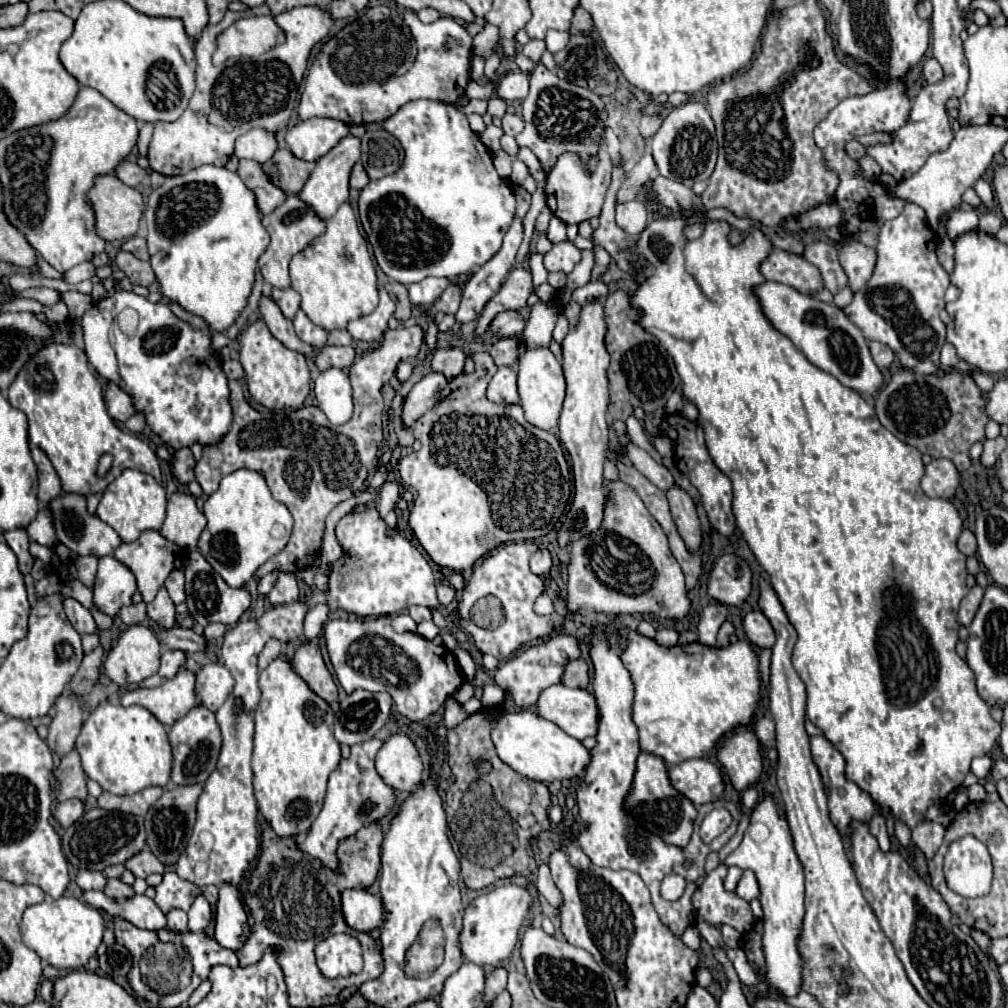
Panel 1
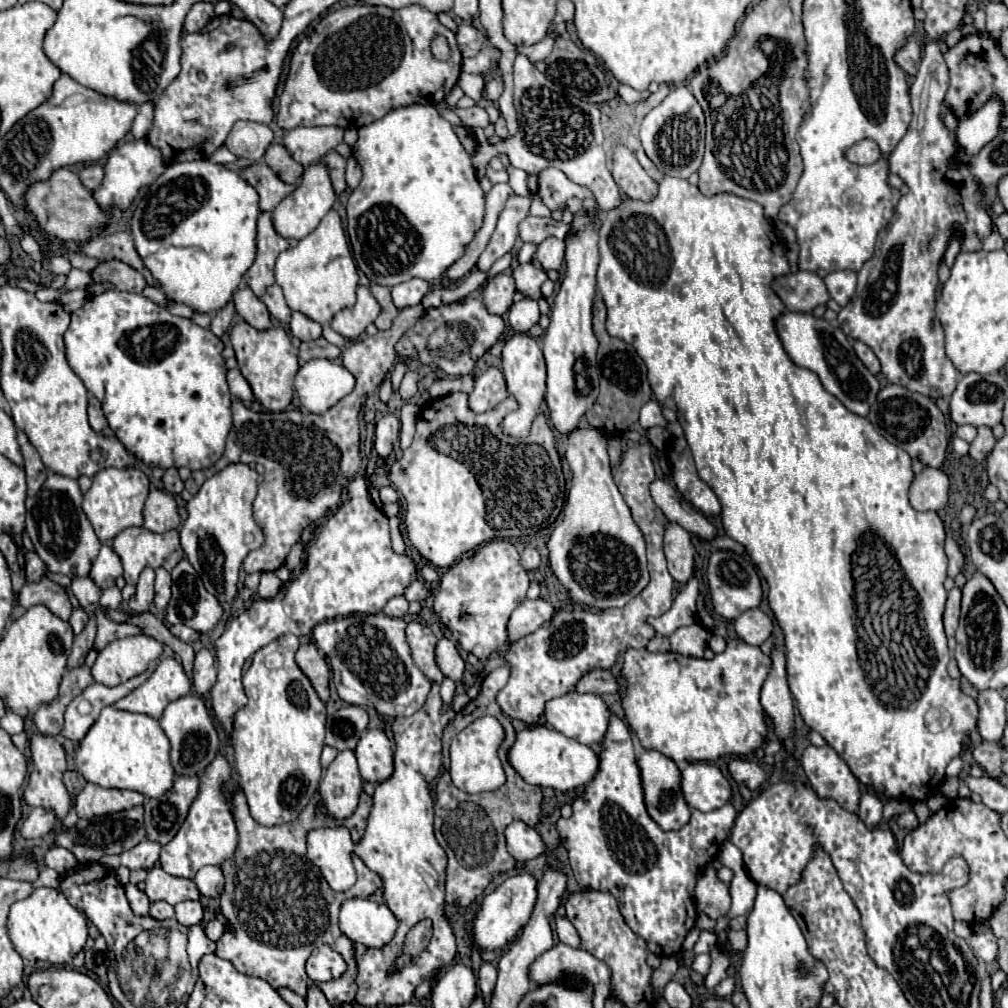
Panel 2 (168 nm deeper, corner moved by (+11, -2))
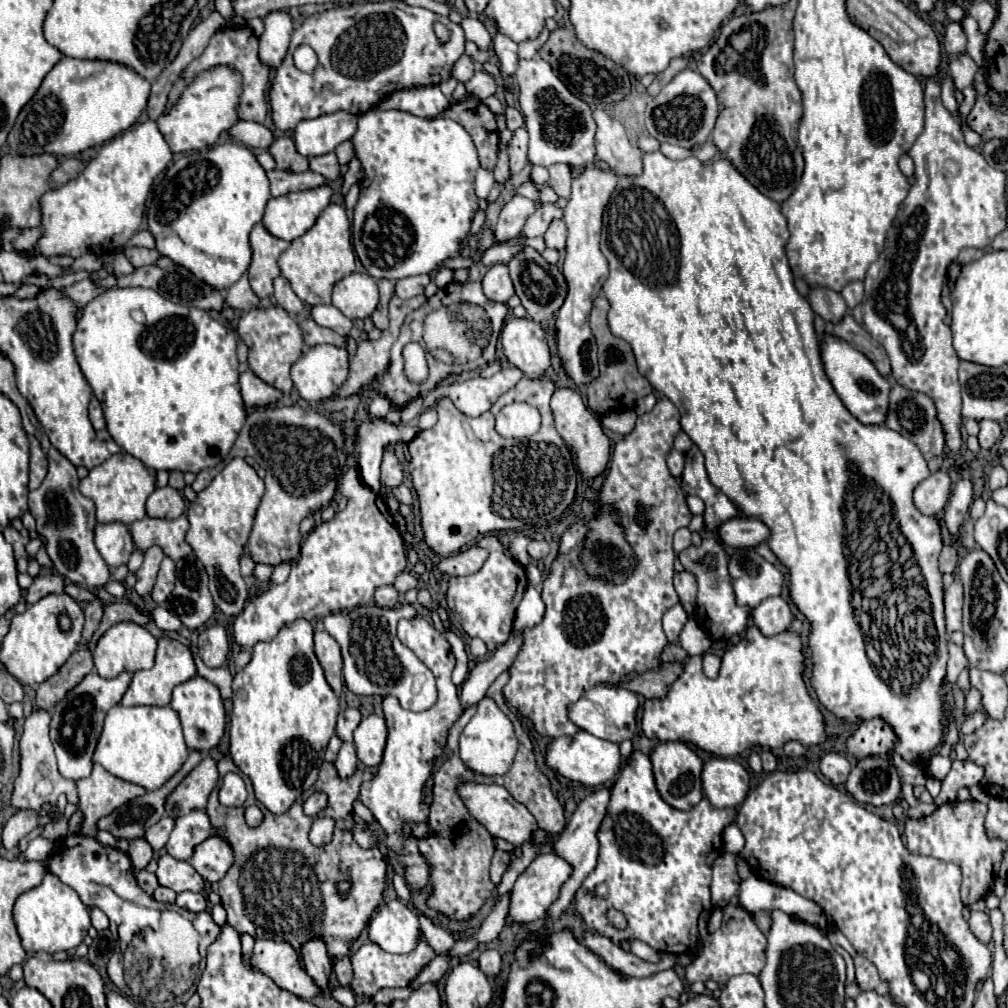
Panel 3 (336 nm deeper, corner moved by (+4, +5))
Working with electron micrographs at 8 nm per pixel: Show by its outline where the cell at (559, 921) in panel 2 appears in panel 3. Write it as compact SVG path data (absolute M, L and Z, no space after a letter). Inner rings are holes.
M586 932L582 942L584 942L584 946L592 948L592 952L596 952L606 964L610 964L612 968L620 970L622 974L634 976L634 978L646 978L646 976L656 974L660 970L674 968L674 962L676 962L676 956L672 956L672 954L664 954L660 958L660 962L656 962L656 964L646 962L646 960L634 956L632 952L622 950L612 940L608 940L600 934L594 934L594 932Z

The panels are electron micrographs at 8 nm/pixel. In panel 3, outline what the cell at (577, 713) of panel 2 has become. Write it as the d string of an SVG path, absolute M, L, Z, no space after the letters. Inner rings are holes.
M596 686L592 690L588 690L576 704L572 704L570 712L570 720L580 726L582 730L602 738L602 740L610 740L610 742L624 742L624 740L632 740L636 734L636 714L638 714L638 696L632 690L614 686Z

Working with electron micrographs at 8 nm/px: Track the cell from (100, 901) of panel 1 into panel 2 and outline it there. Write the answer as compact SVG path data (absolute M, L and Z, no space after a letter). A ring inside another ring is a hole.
M125 885L125 891L127 891L127 899L129 899L129 905L133 909L135 915L149 915L149 907L151 907L151 901L147 899L147 895L143 891L139 891L135 885Z

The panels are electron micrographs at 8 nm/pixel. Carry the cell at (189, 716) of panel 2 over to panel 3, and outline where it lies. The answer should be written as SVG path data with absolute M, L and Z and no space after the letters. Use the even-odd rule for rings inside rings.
M194 676L182 684L178 684L174 688L172 694L172 704L170 704L178 714L180 714L180 722L182 722L182 730L184 730L184 738L190 750L200 750L204 754L208 754L222 738L224 734L224 724L226 724L226 714L224 714L224 704L220 698L220 690L208 682L202 676Z

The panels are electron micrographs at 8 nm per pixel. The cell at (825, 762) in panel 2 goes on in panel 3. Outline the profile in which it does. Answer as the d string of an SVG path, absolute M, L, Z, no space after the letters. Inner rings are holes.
M828 752L822 760L820 760L820 772L832 782L832 784L844 784L844 780L848 778L850 772L850 762L838 754L838 752Z

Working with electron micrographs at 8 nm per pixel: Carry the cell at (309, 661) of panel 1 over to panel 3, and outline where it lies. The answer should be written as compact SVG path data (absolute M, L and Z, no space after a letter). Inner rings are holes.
M316 632L314 634L316 642L316 656L324 668L326 680L332 686L336 694L340 694L342 688L342 656L340 656L340 646L338 642L328 634L328 632Z

